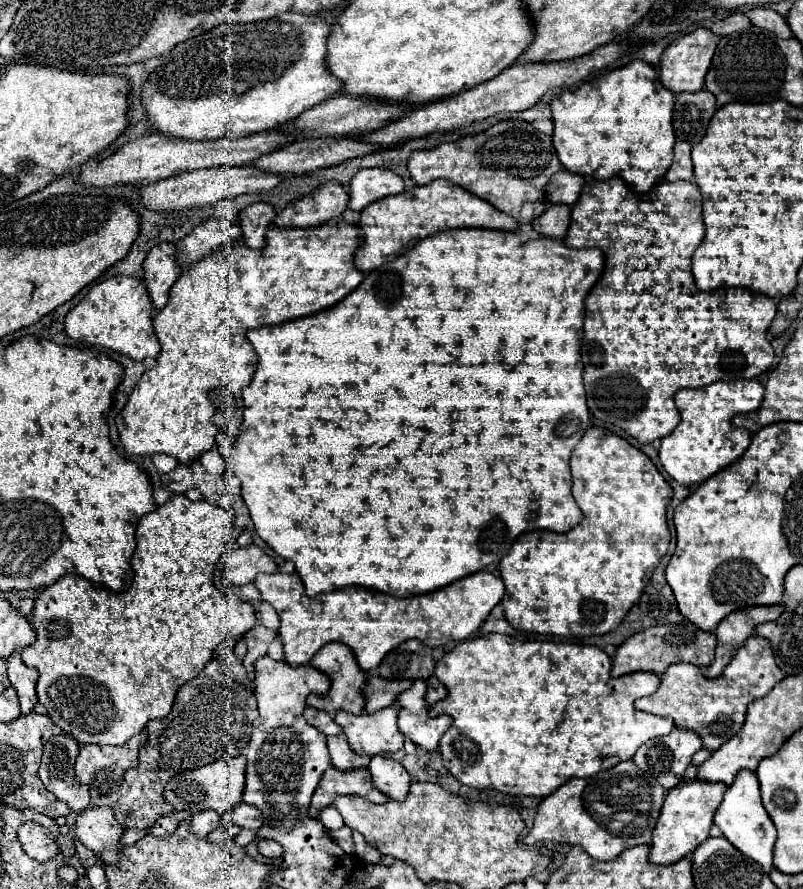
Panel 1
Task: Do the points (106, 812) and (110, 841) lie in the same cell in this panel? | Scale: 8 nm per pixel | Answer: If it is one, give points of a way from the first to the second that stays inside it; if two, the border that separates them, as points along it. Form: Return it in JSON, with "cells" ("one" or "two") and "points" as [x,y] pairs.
{"cells":"one","points":[[108,838]]}

